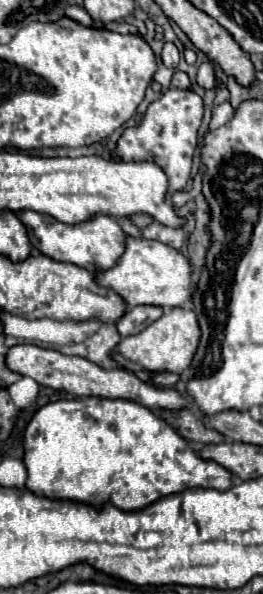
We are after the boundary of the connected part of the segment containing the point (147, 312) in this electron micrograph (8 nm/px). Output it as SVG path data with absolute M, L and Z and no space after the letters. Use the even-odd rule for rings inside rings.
M142 304L142 306L130 306L124 316L116 322L118 332L122 336L130 336L130 334L138 334L144 328L148 328L154 320L158 320L162 316L162 308L150 306L150 304Z

